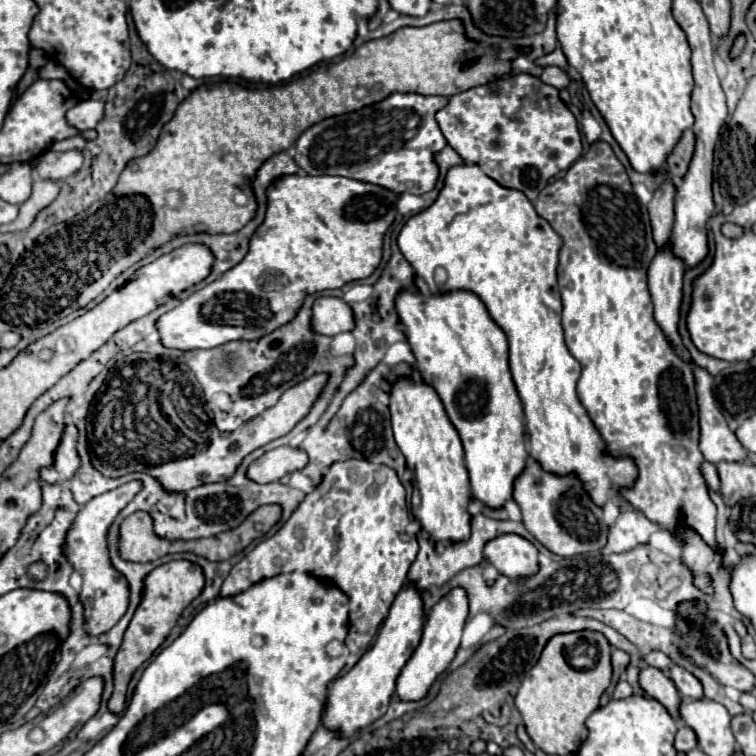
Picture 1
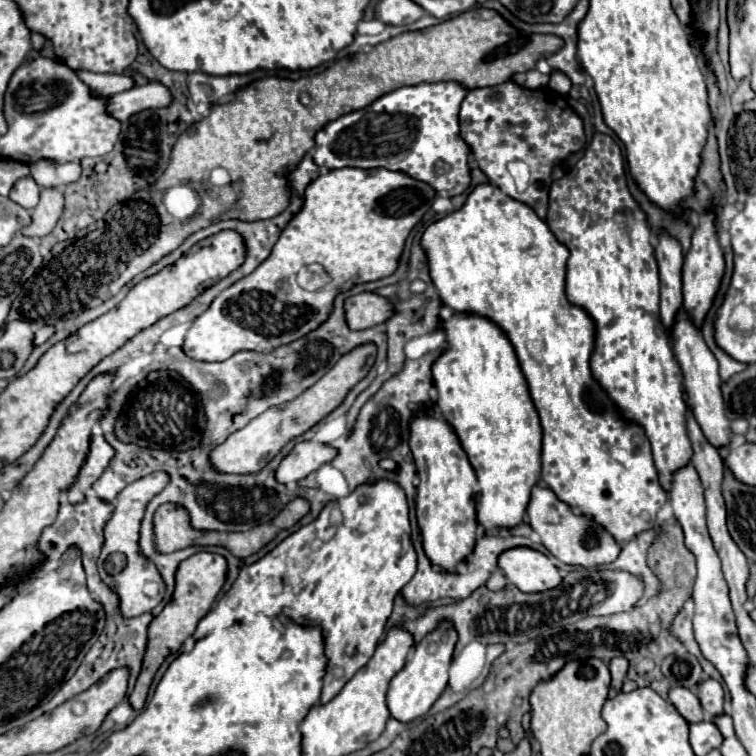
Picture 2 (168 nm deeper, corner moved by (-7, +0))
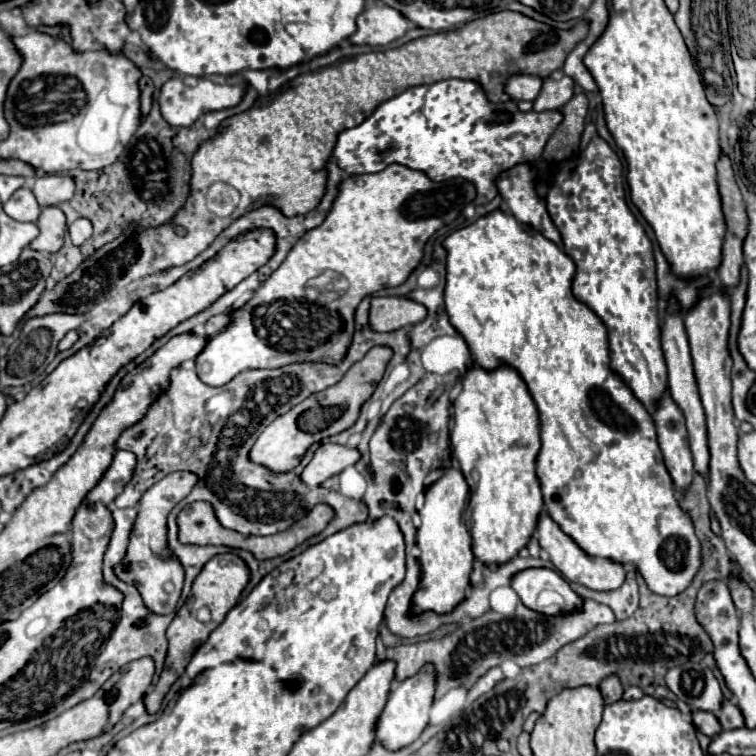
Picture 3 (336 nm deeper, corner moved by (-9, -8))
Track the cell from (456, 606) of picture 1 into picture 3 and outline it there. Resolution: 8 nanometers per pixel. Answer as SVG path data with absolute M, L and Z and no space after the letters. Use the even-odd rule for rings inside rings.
M425 665L417 675L395 685L389 693L385 709L381 711L381 715L377 719L375 741L381 743L387 751L399 751L399 749L411 745L415 739L419 739L419 735L427 727L433 695L435 695L435 671L431 665Z

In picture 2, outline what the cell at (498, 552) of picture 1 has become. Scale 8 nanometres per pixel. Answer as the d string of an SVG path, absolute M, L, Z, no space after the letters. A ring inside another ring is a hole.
M529 547L503 551L503 555L499 555L499 567L507 581L525 593L547 591L561 583L561 575L551 559Z

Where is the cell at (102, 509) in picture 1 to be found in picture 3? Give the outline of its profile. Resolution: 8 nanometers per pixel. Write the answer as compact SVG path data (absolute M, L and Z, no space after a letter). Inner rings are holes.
M177 471L171 473L167 477L163 477L159 483L155 483L141 499L137 511L137 523L127 547L127 557L121 565L123 575L133 575L133 579L137 581L135 587L139 589L145 605L159 613L159 615L167 615L173 613L177 607L177 601L181 597L181 589L183 589L183 581L185 581L185 569L181 567L181 561L173 555L173 551L169 551L169 541L167 541L167 517L171 513L171 509L185 499L185 495L189 495L189 491L195 487L197 483L197 475L189 473L189 471Z

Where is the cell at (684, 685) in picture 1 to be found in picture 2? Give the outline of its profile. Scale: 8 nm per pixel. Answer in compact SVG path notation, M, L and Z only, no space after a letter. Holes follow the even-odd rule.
M705 677L703 683L699 683L699 687L697 687L697 697L701 701L701 707L709 715L715 717L715 715L723 713L723 689L721 689L719 681Z

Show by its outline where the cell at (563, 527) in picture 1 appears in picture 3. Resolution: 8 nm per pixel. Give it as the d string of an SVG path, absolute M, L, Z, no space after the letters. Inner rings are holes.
M541 517L539 519L539 545L541 549L545 549L549 553L549 559L551 563L555 565L555 569L567 579L567 581L573 581L573 583L579 583L579 585L585 585L593 591L613 591L617 587L621 587L625 583L625 569L623 565L619 563L613 563L609 559L601 559L601 557L589 557L569 535L565 535L559 525L549 517Z

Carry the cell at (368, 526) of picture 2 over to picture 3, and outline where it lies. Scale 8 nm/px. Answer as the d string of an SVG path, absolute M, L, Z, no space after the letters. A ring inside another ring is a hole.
M385 515L379 521L357 523L339 531L319 545L309 547L305 553L285 561L281 567L273 569L263 581L237 605L233 607L225 621L209 635L209 639L197 649L191 663L187 665L187 679L195 679L201 671L213 665L233 663L237 659L265 661L277 673L283 675L289 687L297 689L301 685L311 685L315 693L315 715L305 719L305 731L317 727L321 721L331 717L343 703L347 693L359 683L359 679L375 663L375 639L379 625L383 621L383 609L389 593L405 577L405 543L399 525L393 517Z

